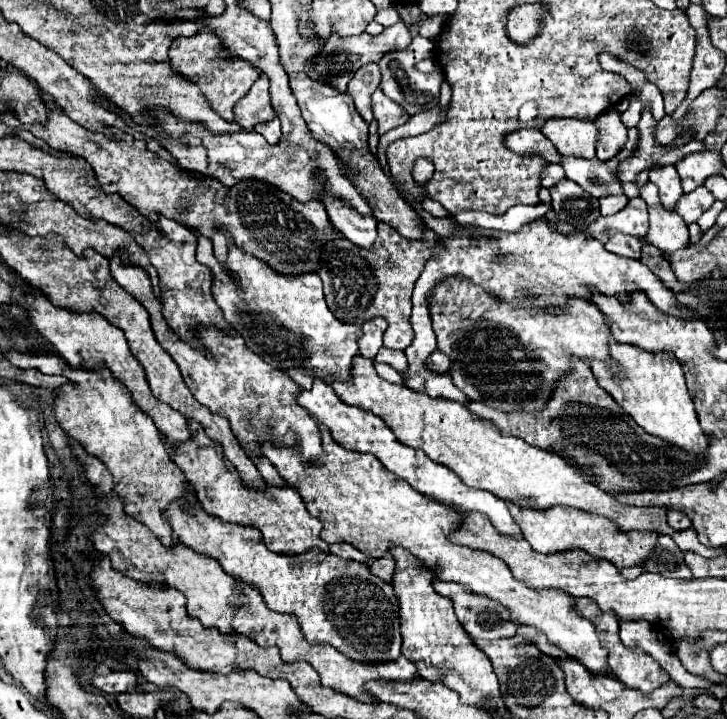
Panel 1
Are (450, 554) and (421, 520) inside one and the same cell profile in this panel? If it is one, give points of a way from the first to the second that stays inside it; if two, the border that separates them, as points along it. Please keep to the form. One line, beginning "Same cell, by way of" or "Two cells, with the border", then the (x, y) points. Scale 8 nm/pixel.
Same cell, by way of (433, 542)

